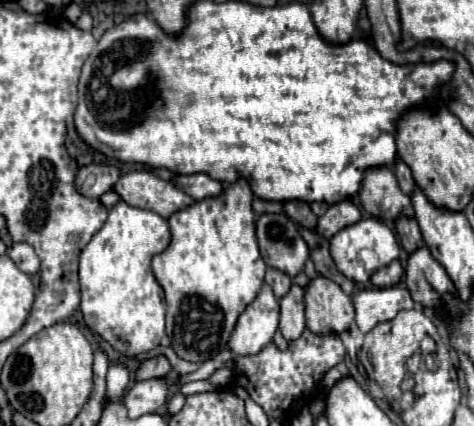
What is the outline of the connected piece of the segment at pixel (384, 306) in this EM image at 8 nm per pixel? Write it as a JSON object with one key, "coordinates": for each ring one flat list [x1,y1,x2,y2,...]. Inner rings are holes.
{"coordinates":[[365,288,353,296,355,322,363,334,367,334,375,324,387,322,397,316,399,310,413,308,413,300,407,288]]}

